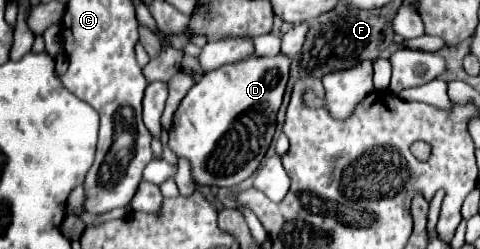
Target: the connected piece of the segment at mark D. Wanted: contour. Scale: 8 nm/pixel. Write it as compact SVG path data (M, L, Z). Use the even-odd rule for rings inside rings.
M249 56L247 60L223 64L207 72L183 98L175 112L173 130L169 134L169 146L173 154L185 156L193 164L193 176L197 186L237 186L243 184L263 160L277 126L277 112L283 102L283 94L289 80L291 58L277 56Z

